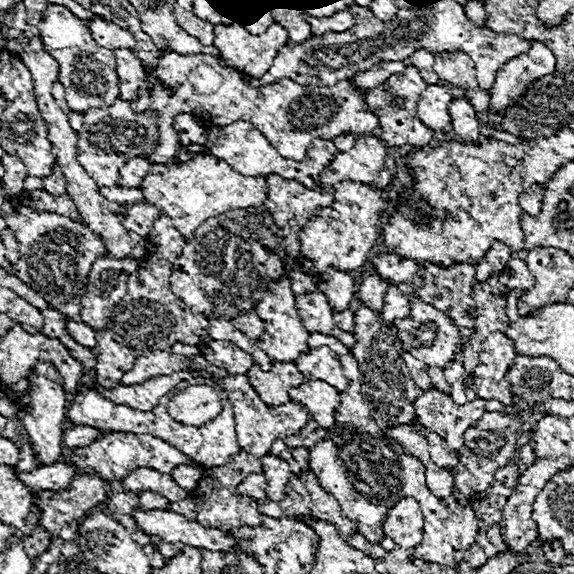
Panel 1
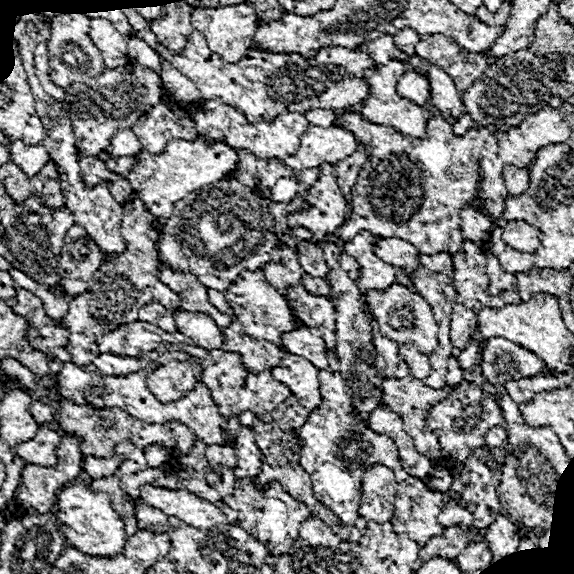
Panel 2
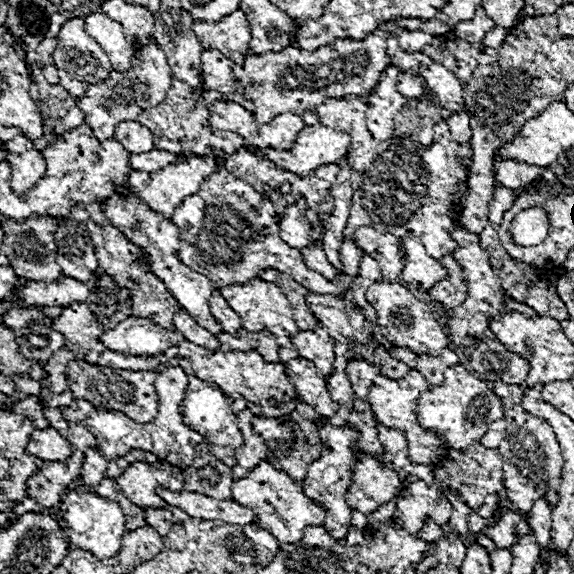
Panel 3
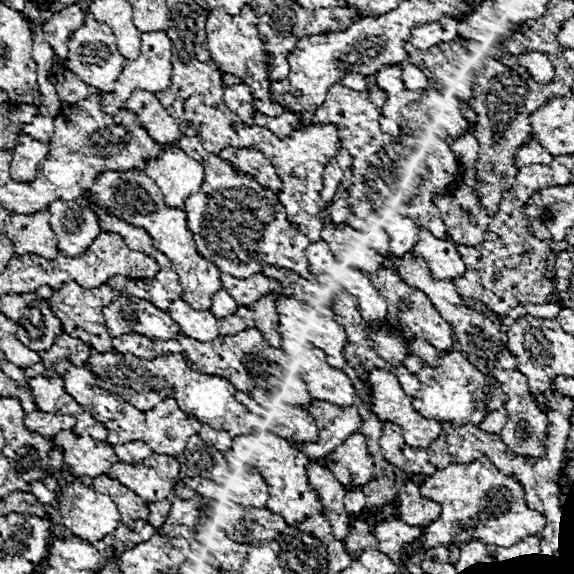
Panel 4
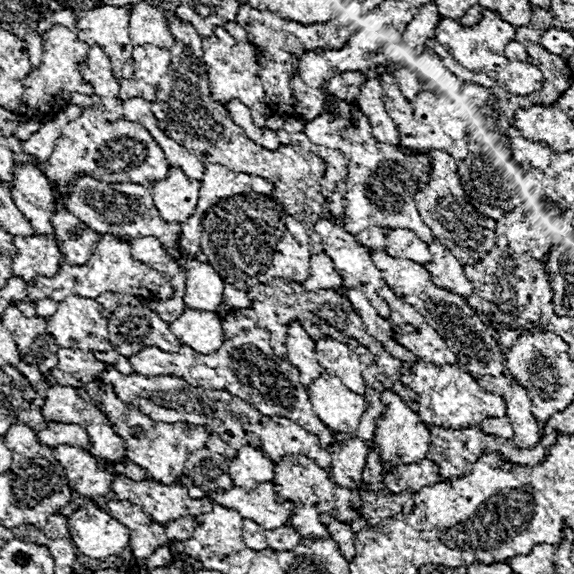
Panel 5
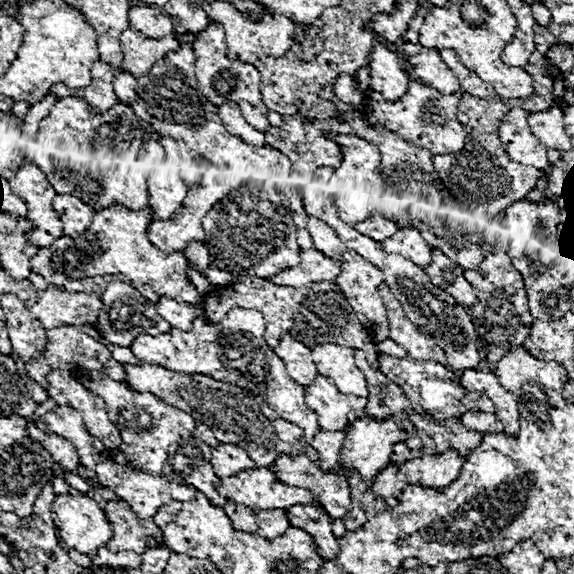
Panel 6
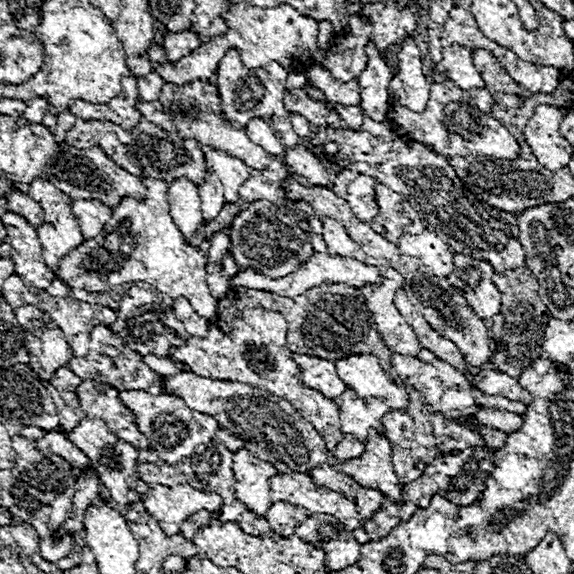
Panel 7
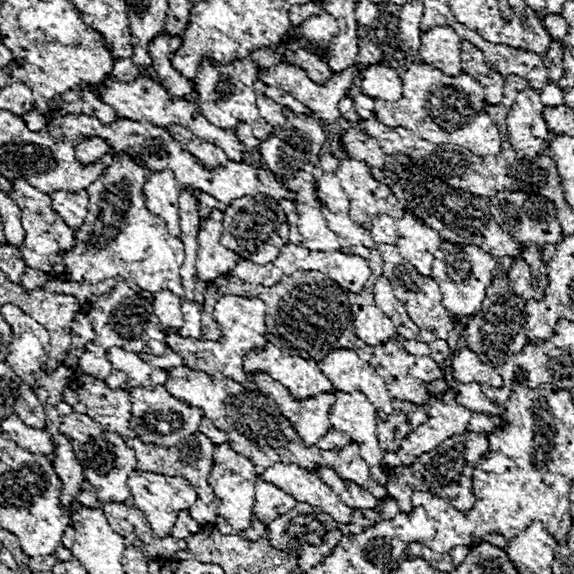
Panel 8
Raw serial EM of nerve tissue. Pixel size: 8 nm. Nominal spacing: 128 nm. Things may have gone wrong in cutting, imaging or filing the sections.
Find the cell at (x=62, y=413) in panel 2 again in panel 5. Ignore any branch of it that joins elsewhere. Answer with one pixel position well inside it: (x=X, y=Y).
(x=161, y=449)

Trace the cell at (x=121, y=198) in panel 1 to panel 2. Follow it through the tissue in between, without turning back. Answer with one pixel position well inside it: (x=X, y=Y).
(x=122, y=166)

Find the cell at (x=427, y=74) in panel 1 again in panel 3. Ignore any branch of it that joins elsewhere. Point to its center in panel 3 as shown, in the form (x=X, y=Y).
(x=409, y=41)

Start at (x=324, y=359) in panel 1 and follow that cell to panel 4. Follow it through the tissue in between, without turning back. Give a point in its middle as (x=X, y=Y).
(x=321, y=331)

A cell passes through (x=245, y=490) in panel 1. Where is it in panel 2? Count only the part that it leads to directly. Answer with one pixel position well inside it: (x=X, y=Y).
(x=226, y=455)

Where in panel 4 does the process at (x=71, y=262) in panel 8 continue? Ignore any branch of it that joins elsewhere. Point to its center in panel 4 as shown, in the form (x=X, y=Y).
(x=109, y=255)

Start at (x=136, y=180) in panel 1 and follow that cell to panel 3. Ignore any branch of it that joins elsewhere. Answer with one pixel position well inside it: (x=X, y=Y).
(x=138, y=139)

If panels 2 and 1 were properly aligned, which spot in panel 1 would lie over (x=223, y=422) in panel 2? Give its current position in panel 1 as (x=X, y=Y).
(x=250, y=446)

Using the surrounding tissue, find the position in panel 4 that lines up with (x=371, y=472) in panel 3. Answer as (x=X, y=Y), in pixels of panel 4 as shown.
(x=369, y=458)

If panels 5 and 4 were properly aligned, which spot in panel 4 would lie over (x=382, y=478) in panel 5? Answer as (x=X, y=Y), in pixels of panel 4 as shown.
(x=377, y=461)

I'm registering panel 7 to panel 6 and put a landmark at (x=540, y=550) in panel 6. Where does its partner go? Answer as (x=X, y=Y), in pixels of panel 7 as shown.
(x=562, y=553)

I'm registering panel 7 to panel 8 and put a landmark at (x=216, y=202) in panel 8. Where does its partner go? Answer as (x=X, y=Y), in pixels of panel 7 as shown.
(x=238, y=207)

